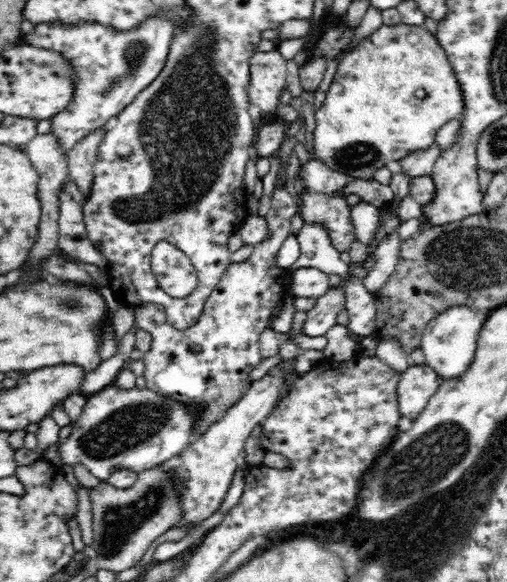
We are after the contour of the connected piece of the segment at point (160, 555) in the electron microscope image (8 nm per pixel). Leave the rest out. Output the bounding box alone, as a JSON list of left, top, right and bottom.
[153,510,226,563]

